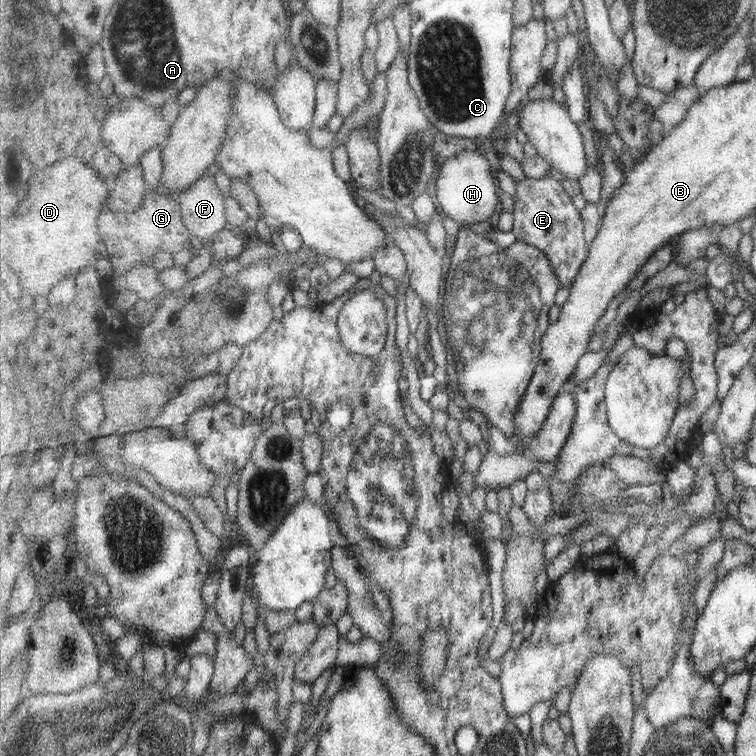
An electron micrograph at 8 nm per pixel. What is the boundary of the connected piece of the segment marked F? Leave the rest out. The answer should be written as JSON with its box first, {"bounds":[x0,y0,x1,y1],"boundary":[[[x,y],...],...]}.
{"bounds":[177,175,225,244],"boundary":[[[205,175],[189,189],[177,194],[183,218],[201,244],[215,240],[223,229],[225,220],[225,194],[221,194],[213,175]]]}

